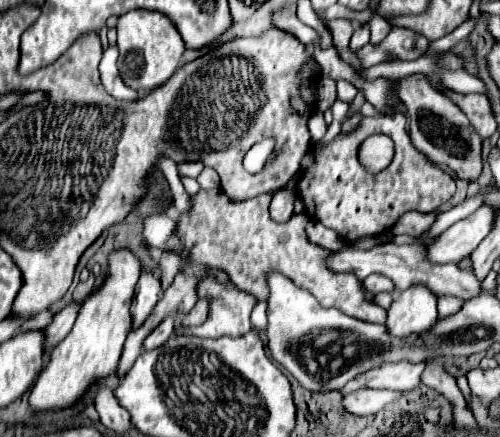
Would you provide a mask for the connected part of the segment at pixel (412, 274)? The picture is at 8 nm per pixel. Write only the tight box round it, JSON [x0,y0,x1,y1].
[328,242,482,300]

